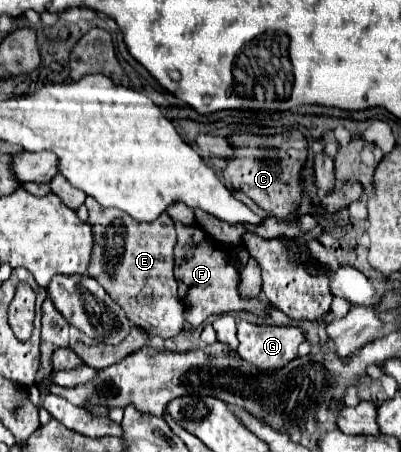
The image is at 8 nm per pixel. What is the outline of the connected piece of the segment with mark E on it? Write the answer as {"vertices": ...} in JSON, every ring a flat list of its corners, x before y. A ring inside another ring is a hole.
{"vertices":[[87,198,89,224,93,228,93,252,87,268,87,276,95,278,105,292,125,310,131,326,137,326,149,334,149,338,173,338,185,330,183,306,177,298,177,284,173,278,173,248,175,226,169,214,159,220,139,224,125,212,115,208,103,208,95,200],[119,220,119,222,113,222]]}

